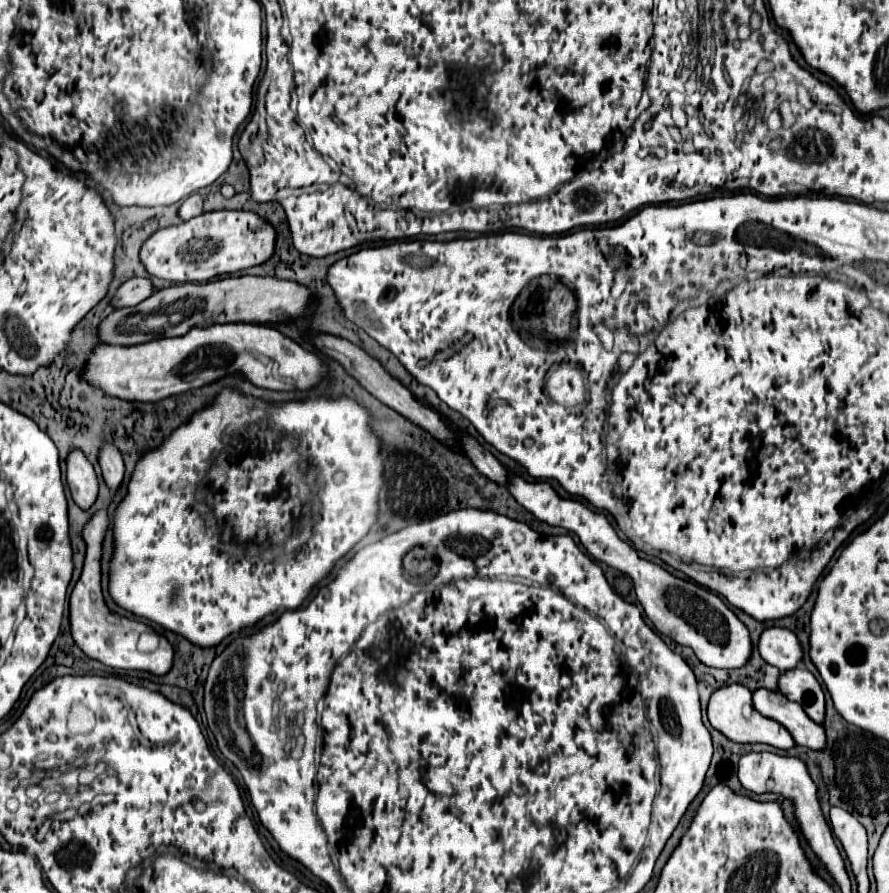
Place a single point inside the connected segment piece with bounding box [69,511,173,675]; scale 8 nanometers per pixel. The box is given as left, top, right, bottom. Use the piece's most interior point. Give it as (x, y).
(102, 635)

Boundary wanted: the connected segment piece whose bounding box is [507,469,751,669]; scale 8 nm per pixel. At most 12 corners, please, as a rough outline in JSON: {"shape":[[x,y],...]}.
{"shape":[[507,469],[537,519],[627,573],[661,635],[737,669],[749,631],[719,595],[641,559],[603,513]]}

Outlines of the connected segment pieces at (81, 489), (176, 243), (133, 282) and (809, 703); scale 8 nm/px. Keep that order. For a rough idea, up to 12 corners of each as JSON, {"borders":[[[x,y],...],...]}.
{"borders":[[[79,449],[67,455],[73,501],[89,509],[97,499],[97,475]],[[211,211],[157,229],[151,277],[205,283],[265,263],[275,231],[257,213]],[[129,279],[115,291],[111,307],[137,305],[153,293],[149,279]],[[807,669],[779,675],[779,693],[823,723],[825,693]]]}

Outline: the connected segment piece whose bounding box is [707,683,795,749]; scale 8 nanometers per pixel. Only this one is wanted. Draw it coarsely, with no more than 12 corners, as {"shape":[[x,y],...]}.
{"shape":[[717,689],[709,723],[737,743],[795,745],[789,731],[757,711],[743,717],[751,691]]}

